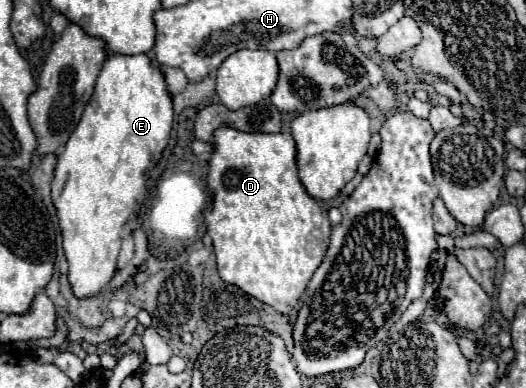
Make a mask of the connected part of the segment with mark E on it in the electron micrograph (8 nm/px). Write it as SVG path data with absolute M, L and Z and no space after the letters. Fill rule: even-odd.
M108 55L102 73L96 81L90 103L86 105L80 123L70 135L52 181L52 203L56 207L58 223L62 229L62 247L68 261L68 281L72 295L88 299L98 295L106 283L114 277L116 257L120 243L126 237L124 229L130 229L136 221L138 209L146 195L146 169L158 161L164 147L168 145L172 131L172 97L168 93L164 75L152 67L146 55Z

